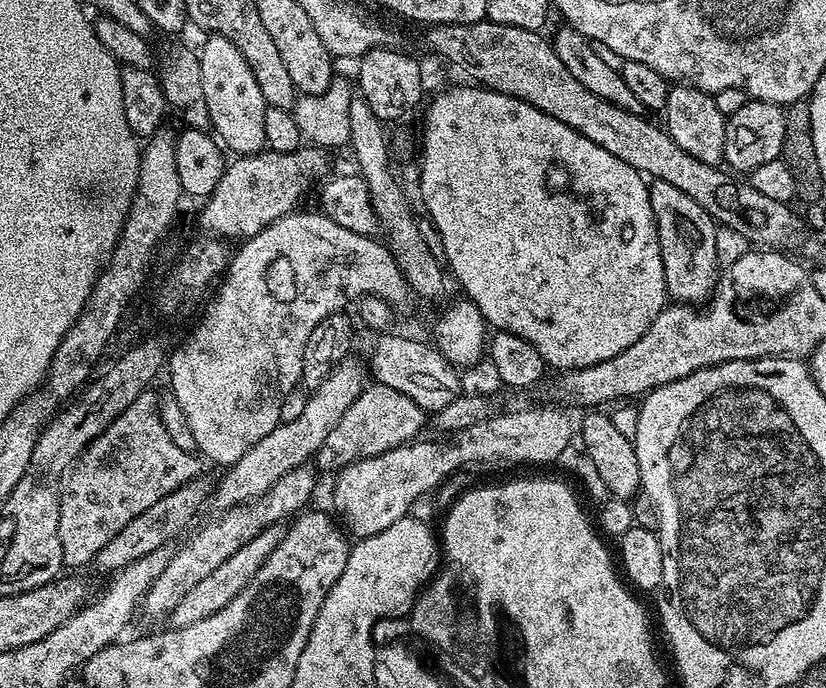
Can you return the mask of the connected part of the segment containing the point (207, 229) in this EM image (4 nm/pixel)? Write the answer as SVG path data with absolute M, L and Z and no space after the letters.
M301 146L294 152L265 150L257 152L254 156L236 156L233 164L231 161L225 167L218 186L214 186L214 190L203 201L204 209L200 212L200 228L204 232L201 233L212 238L229 238L228 236L247 238L258 234L278 218L297 211L301 207L300 199L311 190L312 183L314 183L314 188L317 181L329 175L328 156L329 153L325 149L315 146Z

